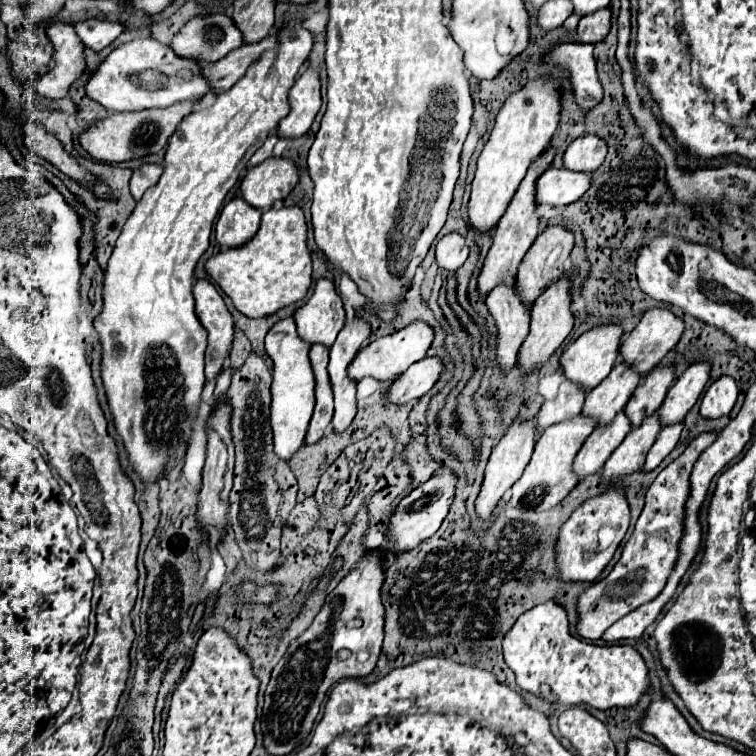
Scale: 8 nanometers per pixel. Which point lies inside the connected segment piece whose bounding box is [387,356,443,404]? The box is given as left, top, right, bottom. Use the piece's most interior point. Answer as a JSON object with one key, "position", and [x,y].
{"position":[420,377]}

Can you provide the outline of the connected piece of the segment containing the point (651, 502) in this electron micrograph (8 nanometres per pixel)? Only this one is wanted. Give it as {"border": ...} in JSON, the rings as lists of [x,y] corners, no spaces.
{"border":[[[705,432],[699,434],[695,440],[691,440],[685,452],[677,460],[673,460],[667,468],[663,468],[655,478],[655,482],[649,486],[645,496],[645,508],[635,524],[635,532],[623,546],[623,554],[619,562],[605,578],[593,582],[577,598],[579,626],[575,626],[575,632],[581,638],[589,638],[589,640],[601,638],[601,634],[611,624],[615,624],[619,618],[623,618],[637,606],[651,602],[663,590],[667,576],[673,570],[677,558],[677,542],[683,534],[681,518],[683,518],[685,500],[689,496],[689,474],[693,462],[715,440],[715,436],[717,436],[715,432]]]}

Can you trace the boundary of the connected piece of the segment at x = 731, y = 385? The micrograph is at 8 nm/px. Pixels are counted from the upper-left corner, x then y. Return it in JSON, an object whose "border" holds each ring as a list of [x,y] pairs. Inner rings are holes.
{"border":[[[721,376],[717,382],[713,382],[709,386],[709,390],[705,392],[703,400],[701,400],[701,408],[699,414],[703,418],[715,420],[721,416],[727,416],[731,412],[731,408],[735,406],[737,400],[737,384],[731,376]]]}

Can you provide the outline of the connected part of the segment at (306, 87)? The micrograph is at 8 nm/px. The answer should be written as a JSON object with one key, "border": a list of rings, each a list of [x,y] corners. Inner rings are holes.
{"border":[[[307,68],[295,80],[295,86],[289,92],[291,112],[285,116],[277,128],[279,138],[299,138],[303,136],[321,108],[321,80],[319,72]]]}

